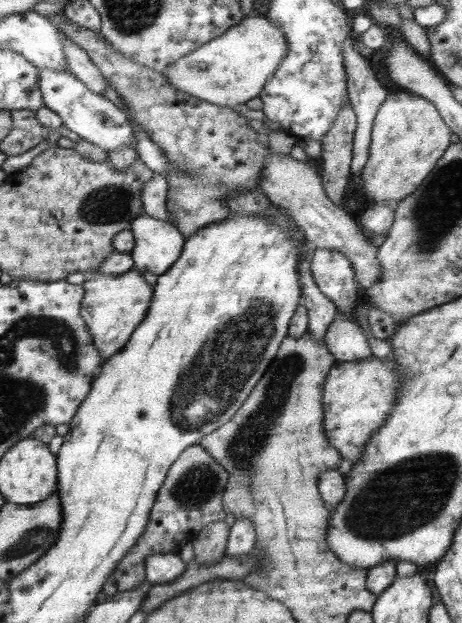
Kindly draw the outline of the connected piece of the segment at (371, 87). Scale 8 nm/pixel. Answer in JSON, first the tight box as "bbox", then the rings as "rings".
{"bbox":[343,31,387,178],"rings":[[[350,31],[347,38],[343,38],[343,67],[346,68],[347,79],[347,97],[349,98],[349,105],[356,117],[356,128],[353,134],[352,157],[350,161],[350,177],[359,178],[366,160],[368,159],[368,147],[370,144],[370,131],[372,128],[373,119],[377,113],[377,109],[385,97],[387,97],[386,89],[377,81],[373,70],[371,69],[371,62],[369,59],[361,56],[355,48],[353,48],[354,34]]]}

